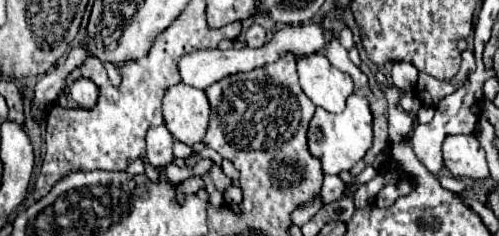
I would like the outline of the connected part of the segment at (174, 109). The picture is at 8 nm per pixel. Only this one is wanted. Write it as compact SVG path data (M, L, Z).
M183 82L171 86L163 98L163 118L175 140L193 146L203 140L209 122L209 100L203 90Z

